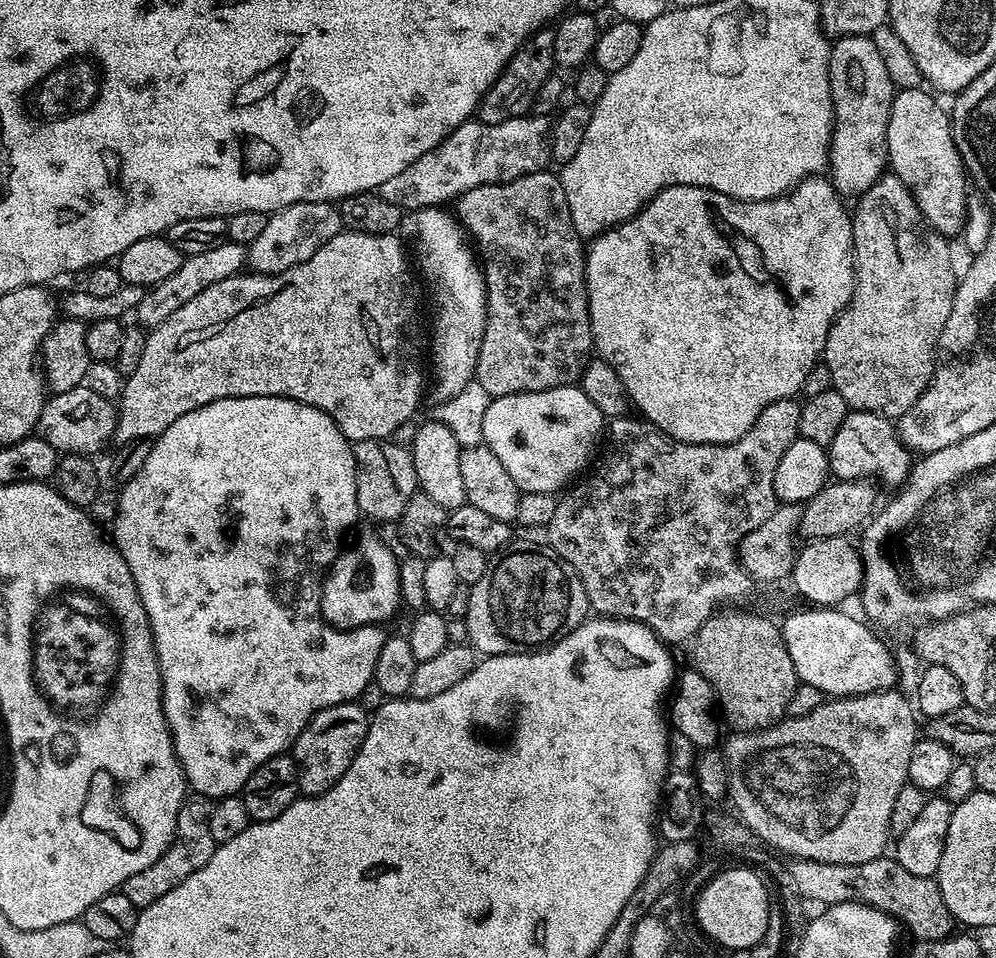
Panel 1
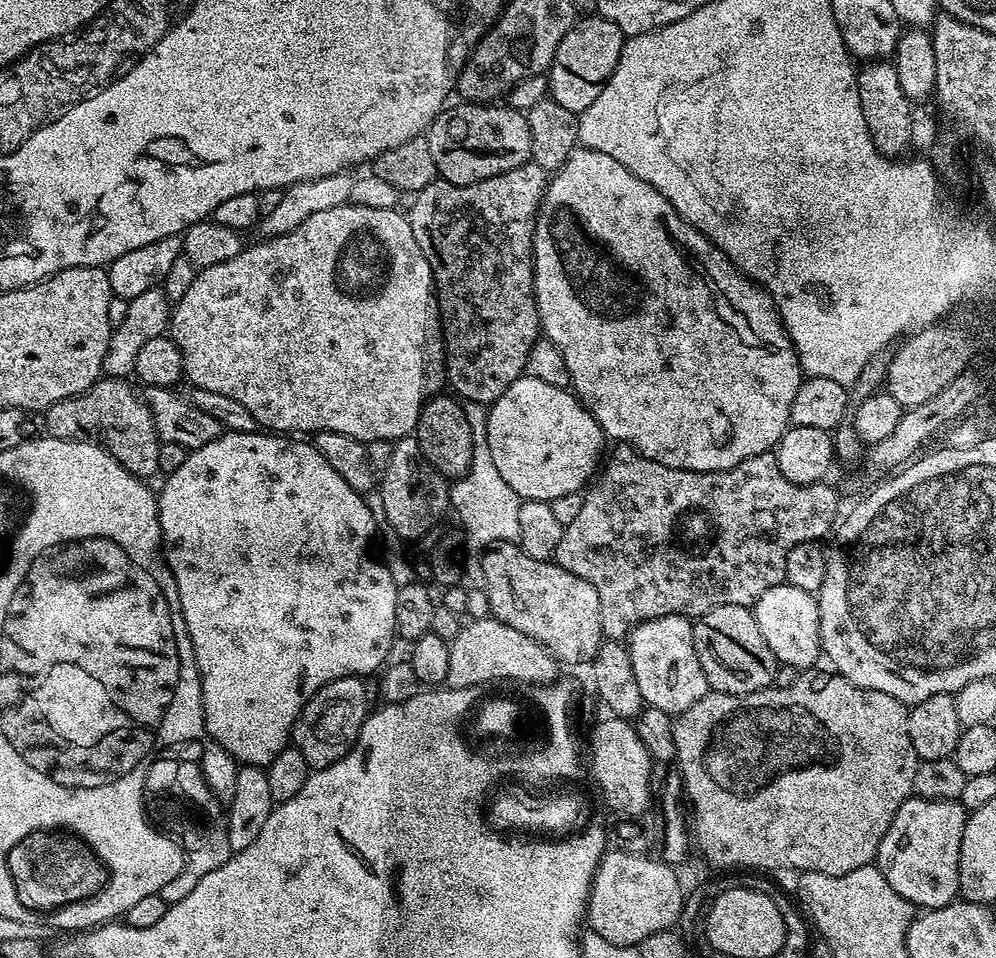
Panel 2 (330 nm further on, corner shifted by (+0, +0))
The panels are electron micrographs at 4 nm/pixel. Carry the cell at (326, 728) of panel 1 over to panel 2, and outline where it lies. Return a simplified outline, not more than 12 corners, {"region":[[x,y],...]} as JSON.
{"region":[[343,676],[306,702],[291,743],[309,769],[352,749],[369,714],[364,680]]}

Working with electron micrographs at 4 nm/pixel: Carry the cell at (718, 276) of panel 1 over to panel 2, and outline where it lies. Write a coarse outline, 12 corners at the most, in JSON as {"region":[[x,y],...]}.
{"region":[[583,146],[533,232],[609,441],[730,470],[790,427],[776,303]]}

